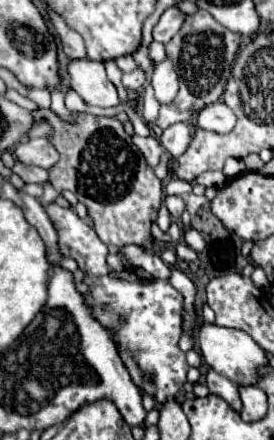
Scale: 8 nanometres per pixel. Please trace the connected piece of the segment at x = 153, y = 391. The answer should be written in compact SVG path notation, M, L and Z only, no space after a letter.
M51 203L45 211L47 211L51 223L57 229L61 255L75 259L79 269L85 273L85 285L89 287L89 291L85 293L85 305L91 307L93 317L111 335L111 339L117 345L117 351L119 351L121 359L125 361L127 371L135 379L137 387L145 389L145 393L151 395L153 399L159 399L159 403L165 403L169 397L175 397L183 389L185 375L187 375L187 369L189 369L185 353L179 349L179 337L181 337L181 331L183 331L183 295L169 281L155 279L155 281L149 281L149 283L137 283L137 281L119 279L117 273L107 265L109 247L97 237L95 229L87 221L79 219L73 209L63 209L57 203Z

